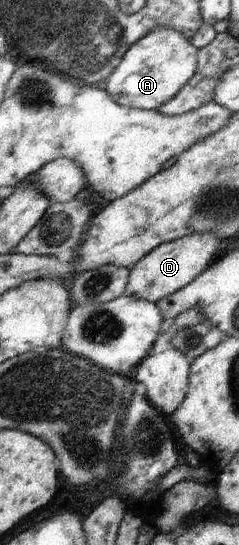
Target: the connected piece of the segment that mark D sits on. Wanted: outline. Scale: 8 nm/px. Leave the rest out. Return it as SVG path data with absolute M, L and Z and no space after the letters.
M213 232L190 234L171 242L160 244L155 250L147 253L140 262L133 265L128 276L125 296L143 299L153 304L175 294L198 277L215 259L217 248L221 244Z

